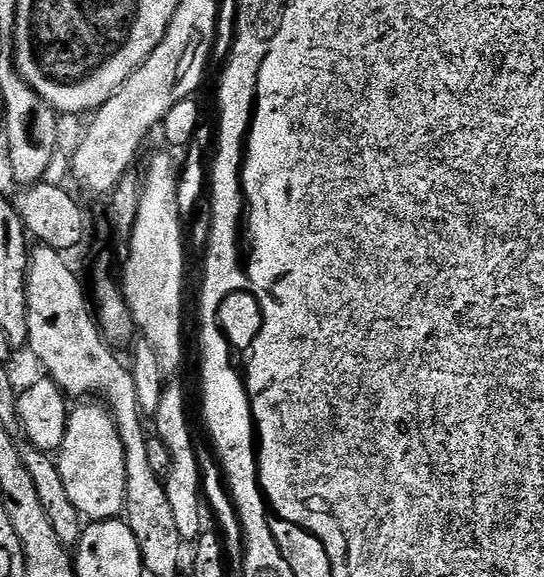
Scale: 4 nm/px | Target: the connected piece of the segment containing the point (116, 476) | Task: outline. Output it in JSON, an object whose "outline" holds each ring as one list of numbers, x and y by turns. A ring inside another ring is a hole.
{"outline":[[88,401,69,412,62,446,56,452,58,472,68,492,68,501,90,521,117,518,125,508,127,469,124,468,123,442,109,410]]}

